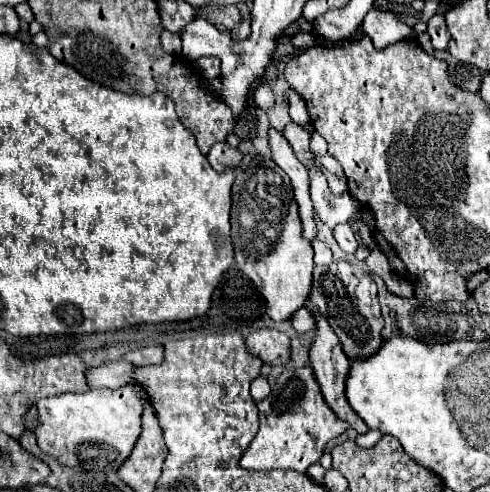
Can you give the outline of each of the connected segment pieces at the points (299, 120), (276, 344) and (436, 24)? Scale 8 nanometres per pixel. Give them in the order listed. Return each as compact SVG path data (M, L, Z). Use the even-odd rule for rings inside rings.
M290 90L288 92L288 99L290 105L288 113L292 122L300 125L308 123L310 118L306 103L302 97L295 90Z
M257 329L245 339L249 353L269 365L289 363L289 337L277 329Z
M435 13L427 23L427 33L431 35L431 41L433 41L435 49L447 49L449 31L447 31L447 25L445 25L445 15Z

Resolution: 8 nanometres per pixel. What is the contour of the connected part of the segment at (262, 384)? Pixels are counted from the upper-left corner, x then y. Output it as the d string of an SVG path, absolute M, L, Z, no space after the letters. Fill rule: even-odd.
M257 377L257 379L251 381L251 397L253 397L255 401L265 399L265 397L269 395L269 391L271 391L271 387L269 387L269 383L267 383L265 377Z

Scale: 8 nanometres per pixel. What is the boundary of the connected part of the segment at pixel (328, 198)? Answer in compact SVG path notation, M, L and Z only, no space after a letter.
M309 171L309 179L311 179L311 199L315 213L329 229L347 223L349 217L359 213L361 203L355 201L353 195L331 195L327 179L319 171Z

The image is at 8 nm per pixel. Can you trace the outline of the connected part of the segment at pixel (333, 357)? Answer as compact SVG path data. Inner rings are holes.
M315 313L315 319L317 319L317 337L315 337L315 343L311 347L311 367L315 371L315 379L317 379L319 387L321 387L323 399L335 411L335 415L341 417L343 421L347 421L357 433L367 433L367 425L361 421L361 417L357 417L357 413L353 413L353 409L349 407L349 403L345 399L345 379L347 379L347 373L349 373L349 365L351 365L349 357L341 349L341 343L335 337L329 323L325 321L325 317Z

